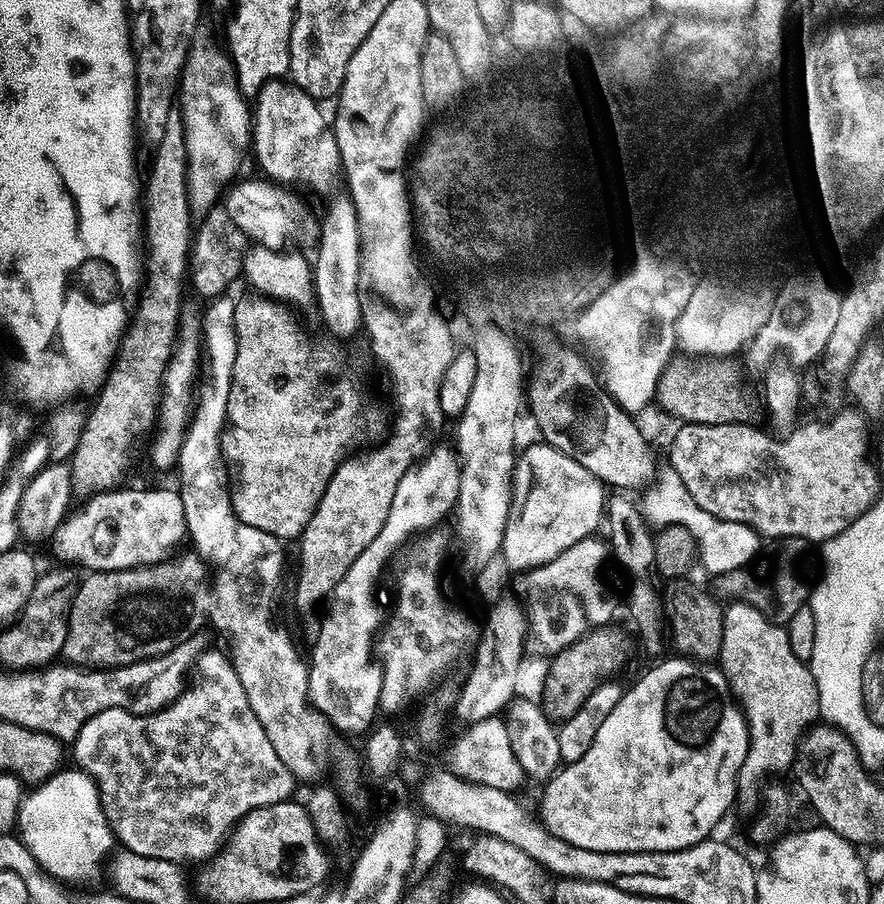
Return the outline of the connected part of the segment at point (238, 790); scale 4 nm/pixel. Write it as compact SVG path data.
M205 651L198 660L198 672L204 681L196 684L182 692L180 697L173 704L168 704L165 708L160 708L157 712L148 712L145 716L139 716L133 712L127 712L121 708L111 708L102 710L102 714L96 714L80 727L80 732L76 735L74 743L71 745L72 752L76 755L79 771L88 773L92 781L96 783L96 789L100 795L100 805L106 814L109 826L114 829L114 836L120 840L125 849L136 854L142 854L146 858L162 858L163 860L174 860L185 862L184 860L200 860L210 858L220 851L226 835L233 826L244 818L247 812L253 812L256 808L277 804L279 800L289 799L293 795L292 784L294 777L290 770L283 765L282 759L278 758L277 751L270 744L262 724L254 716L250 708L249 699L239 682L238 674L232 666L231 659L220 652Z

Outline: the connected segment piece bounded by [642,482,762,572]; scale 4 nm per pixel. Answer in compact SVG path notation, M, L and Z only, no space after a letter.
M673 482L669 488L649 487L643 493L644 502L642 501L642 511L649 525L655 526L657 529L665 528L671 524L681 524L690 529L698 541L698 560L702 565L708 568L716 568L720 572L729 572L735 568L747 568L761 555L760 543L761 537L752 528L747 528L744 524L738 522L730 522L729 520L718 520L715 516L706 514L706 510L702 510L702 506L698 506L698 502L694 502L694 498L690 498L690 490L686 490L684 485L679 482Z

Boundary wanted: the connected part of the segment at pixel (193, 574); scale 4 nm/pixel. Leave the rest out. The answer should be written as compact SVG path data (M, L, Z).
M196 554L190 556L177 555L170 560L164 560L160 564L149 564L147 568L123 568L117 572L93 572L85 575L79 581L72 604L68 610L68 633L66 634L65 646L63 649L63 659L67 663L78 668L121 668L127 664L133 664L139 660L149 660L155 656L160 656L163 652L168 652L182 641L195 637L196 631L210 620L210 613L213 610L212 580L210 579L210 569L207 564Z

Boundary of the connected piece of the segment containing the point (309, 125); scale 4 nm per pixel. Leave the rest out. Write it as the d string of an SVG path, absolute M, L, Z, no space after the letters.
M273 78L265 81L261 85L259 92L254 97L254 115L252 118L252 138L250 141L251 151L256 151L256 160L260 163L260 168L265 177L271 178L276 182L289 182L288 180L310 180L314 184L328 184L332 180L332 175L337 174L340 163L340 151L338 150L338 142L335 135L328 134L324 136L324 116L320 113L321 105L313 100L311 96L307 96L297 84L293 84L284 78Z

